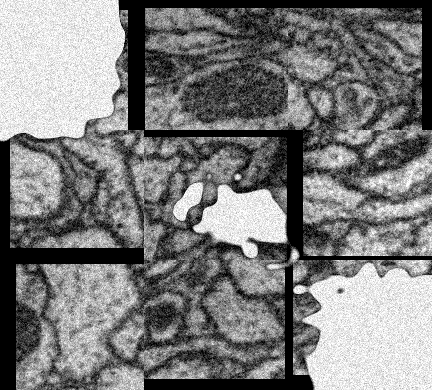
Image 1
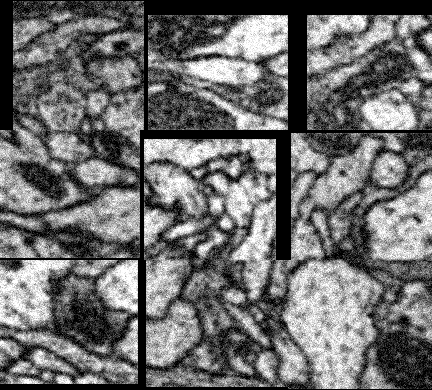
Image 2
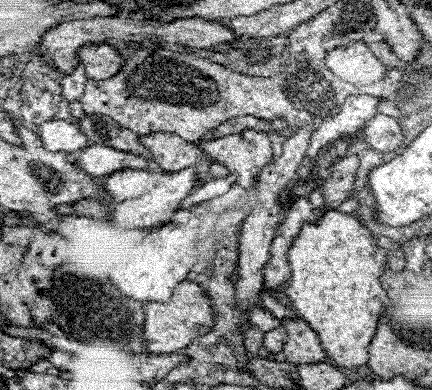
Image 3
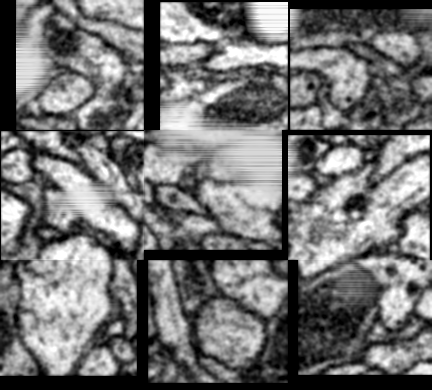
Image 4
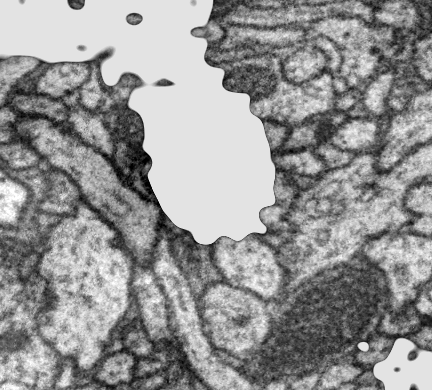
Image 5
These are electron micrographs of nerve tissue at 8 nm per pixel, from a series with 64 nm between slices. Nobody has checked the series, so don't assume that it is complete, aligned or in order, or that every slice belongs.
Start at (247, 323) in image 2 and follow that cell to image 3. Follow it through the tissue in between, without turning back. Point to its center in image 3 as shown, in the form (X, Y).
(259, 318)

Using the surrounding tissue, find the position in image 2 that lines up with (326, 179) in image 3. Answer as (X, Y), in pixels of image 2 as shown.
(334, 212)

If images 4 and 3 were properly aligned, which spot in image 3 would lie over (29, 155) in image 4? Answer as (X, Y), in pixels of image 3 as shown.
(376, 123)

